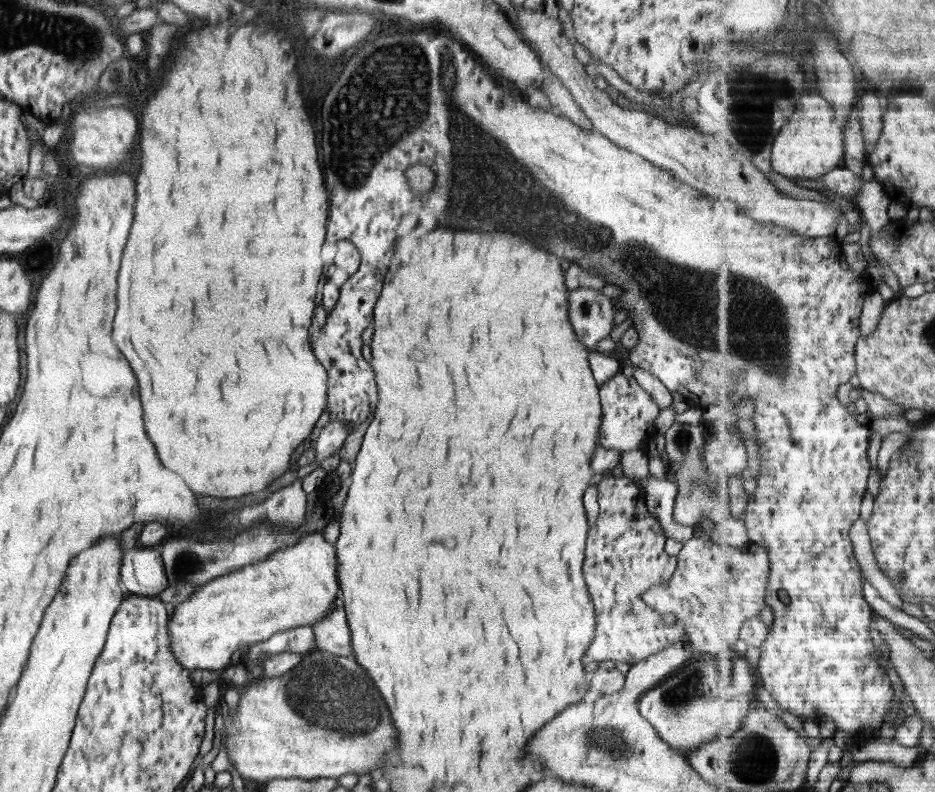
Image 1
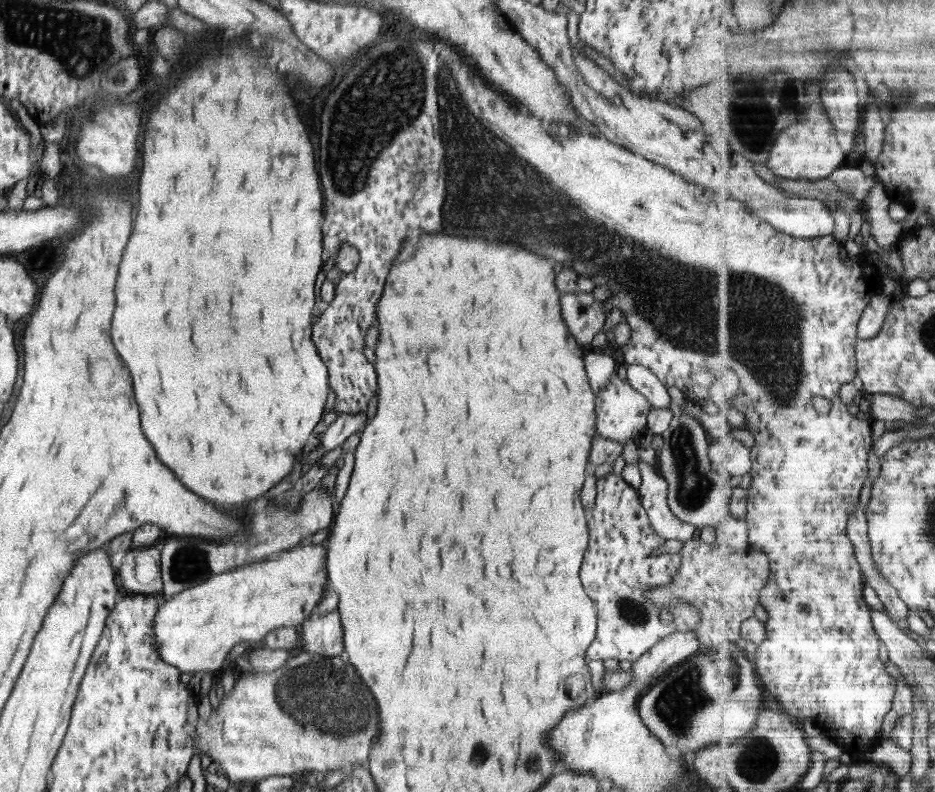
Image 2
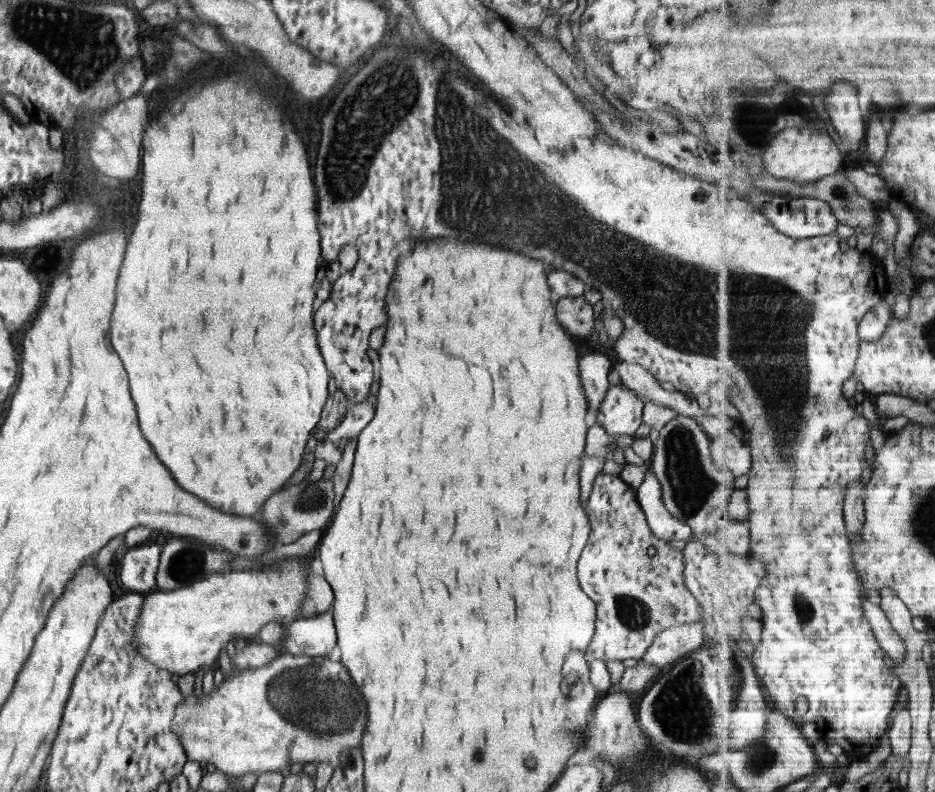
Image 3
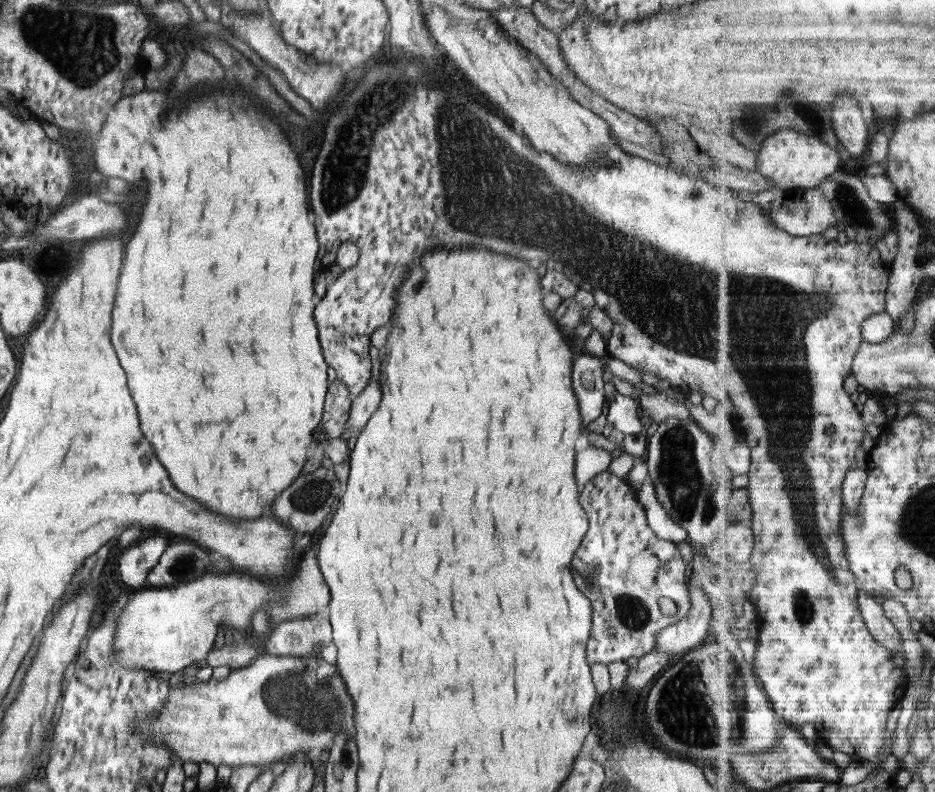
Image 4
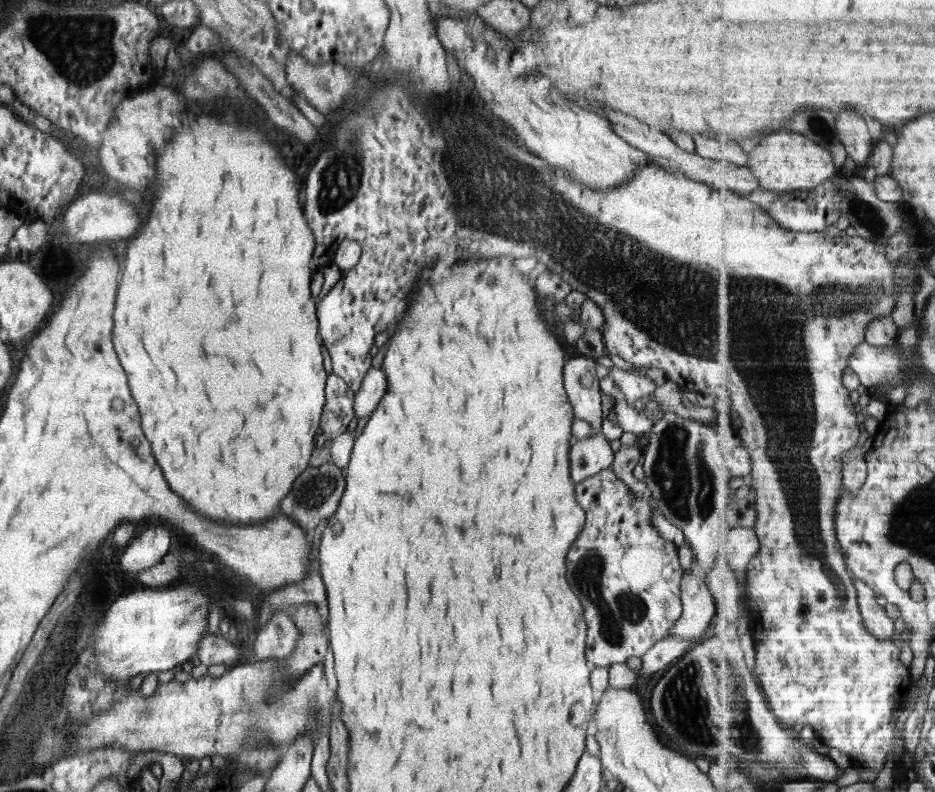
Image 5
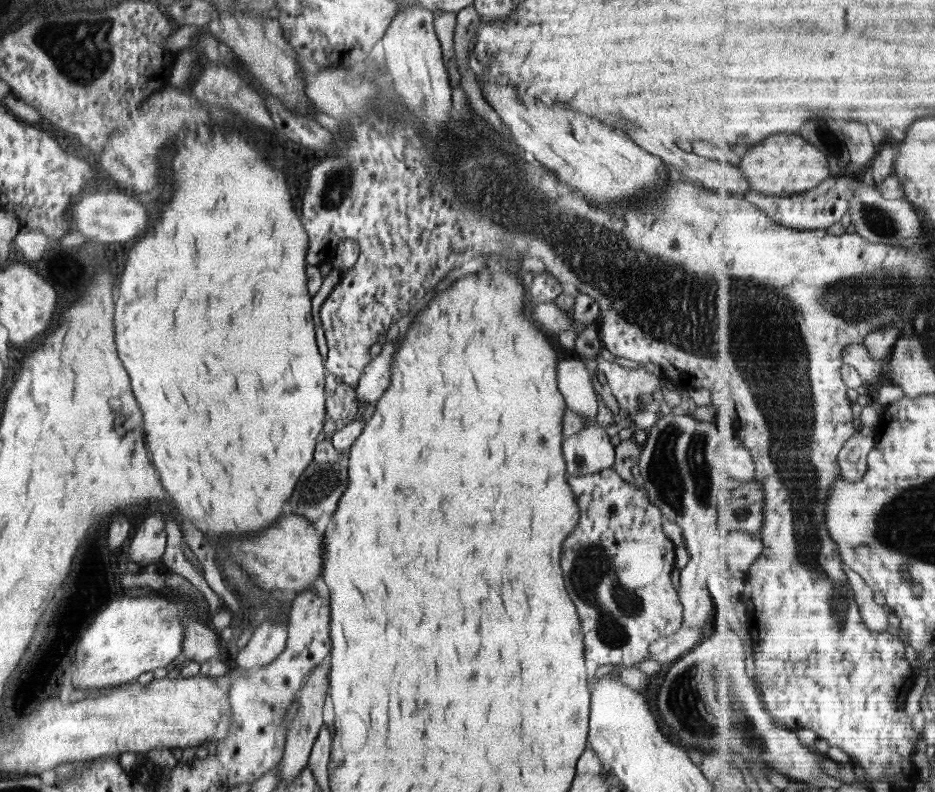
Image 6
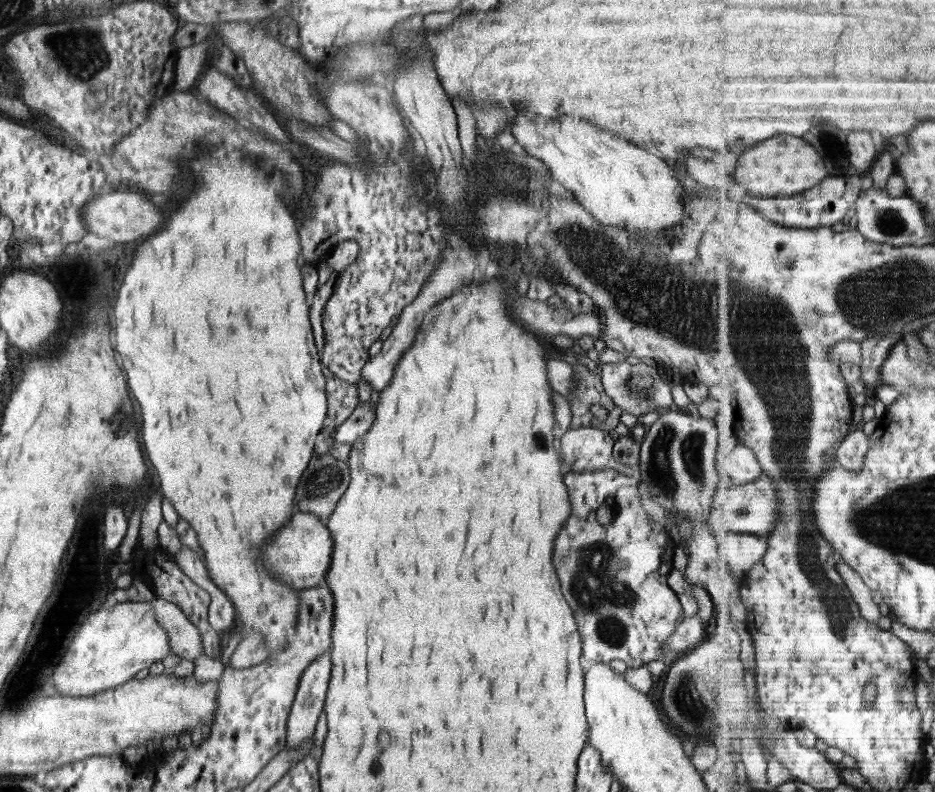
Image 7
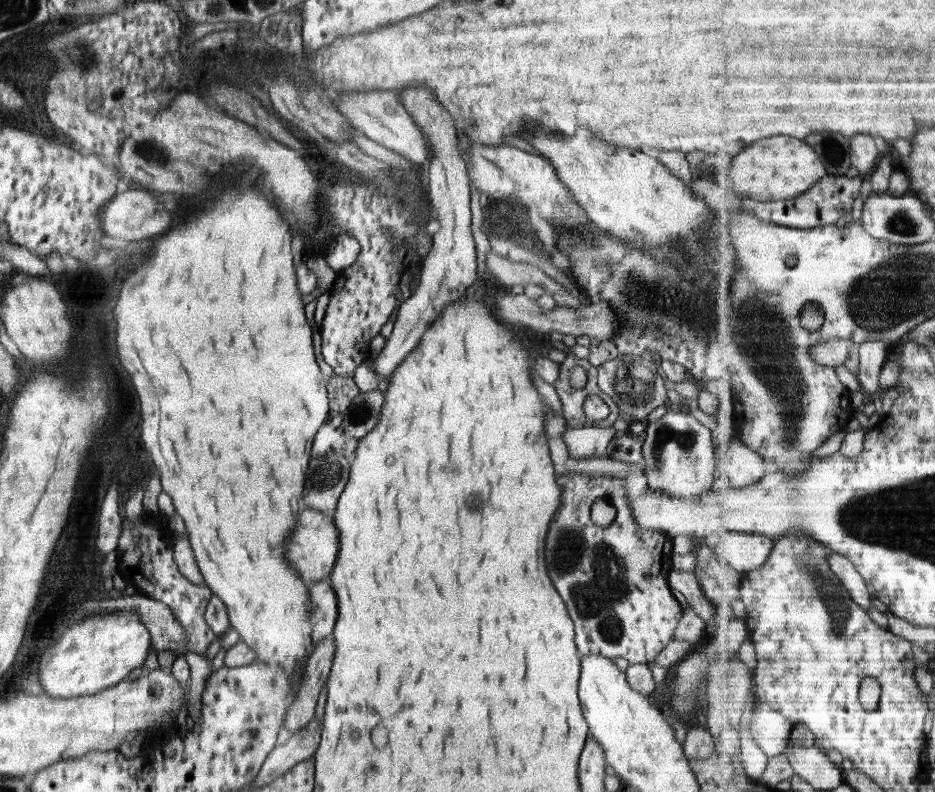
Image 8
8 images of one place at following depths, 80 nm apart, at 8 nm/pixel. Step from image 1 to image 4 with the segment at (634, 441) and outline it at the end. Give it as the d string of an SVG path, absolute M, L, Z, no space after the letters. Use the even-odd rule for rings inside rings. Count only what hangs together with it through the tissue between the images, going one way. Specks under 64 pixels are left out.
M618 391L612 396L606 410L607 423L625 435L638 434L643 428L639 401L634 397L625 396Z

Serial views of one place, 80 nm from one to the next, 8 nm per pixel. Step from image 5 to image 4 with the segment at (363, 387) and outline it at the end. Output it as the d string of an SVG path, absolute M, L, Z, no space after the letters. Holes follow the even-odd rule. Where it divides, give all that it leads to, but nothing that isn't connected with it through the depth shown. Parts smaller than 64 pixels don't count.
M370 379L362 394L359 394L352 401L347 428L350 428L350 430L362 430L370 420L372 413L377 410L380 401L381 384Z

